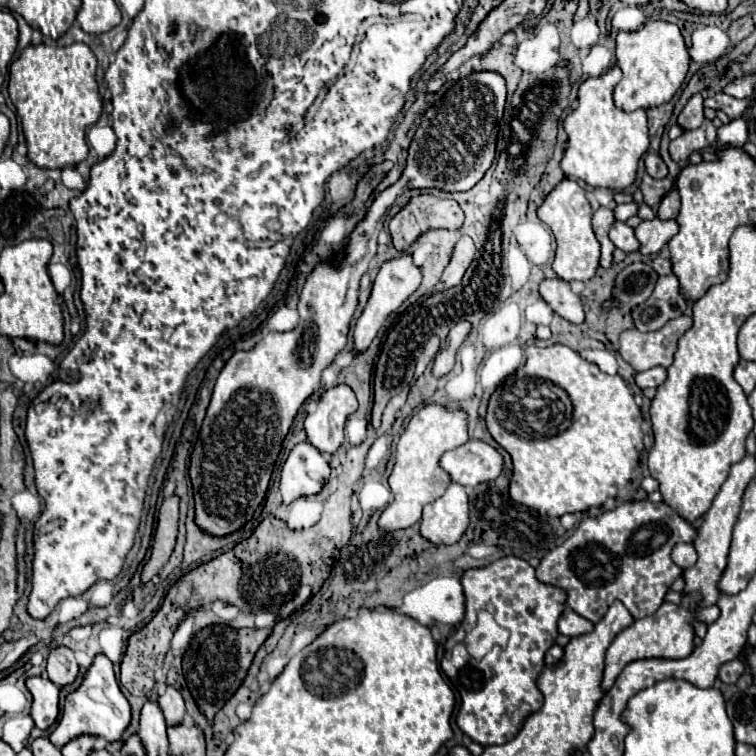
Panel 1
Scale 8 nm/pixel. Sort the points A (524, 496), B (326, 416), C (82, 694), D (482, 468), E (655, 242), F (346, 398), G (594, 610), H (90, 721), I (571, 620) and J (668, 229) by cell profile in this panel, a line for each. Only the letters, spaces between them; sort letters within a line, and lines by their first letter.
A
B F
C H
D
E J
G
I

